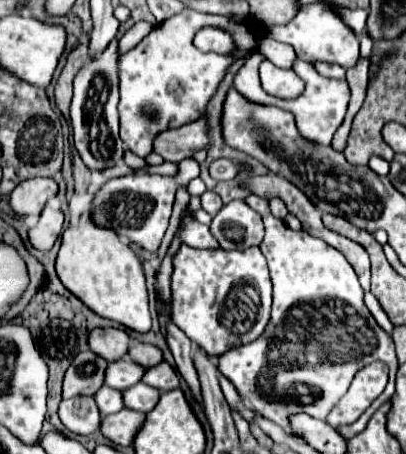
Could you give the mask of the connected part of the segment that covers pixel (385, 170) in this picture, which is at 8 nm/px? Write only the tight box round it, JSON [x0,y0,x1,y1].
[369,156,390,176]

